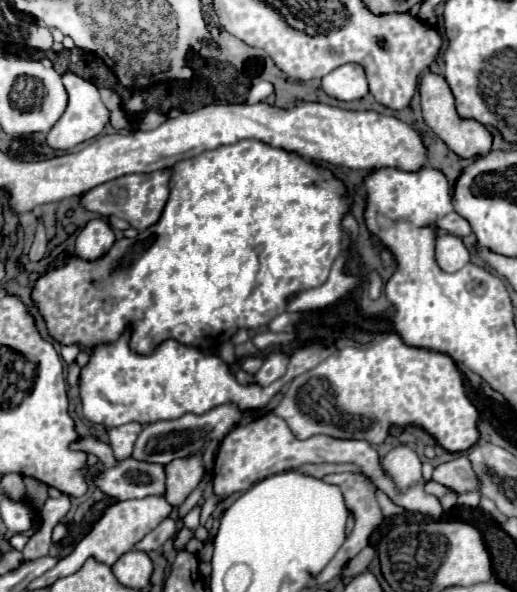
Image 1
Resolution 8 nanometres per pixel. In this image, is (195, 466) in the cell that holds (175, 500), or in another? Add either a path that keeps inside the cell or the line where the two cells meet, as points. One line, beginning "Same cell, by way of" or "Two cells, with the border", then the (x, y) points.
Same cell, by way of (187, 483)

